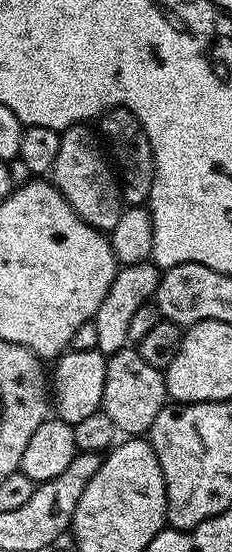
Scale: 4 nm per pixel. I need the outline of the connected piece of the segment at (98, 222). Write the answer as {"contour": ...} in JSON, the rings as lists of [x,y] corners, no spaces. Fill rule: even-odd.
{"contour":[[[77,125],[60,132],[58,157],[50,172],[50,182],[59,189],[62,197],[66,197],[70,209],[74,209],[86,225],[95,231],[110,233],[114,225],[118,225],[122,210],[120,184],[97,132],[93,128],[92,132],[90,128],[88,125]]]}

